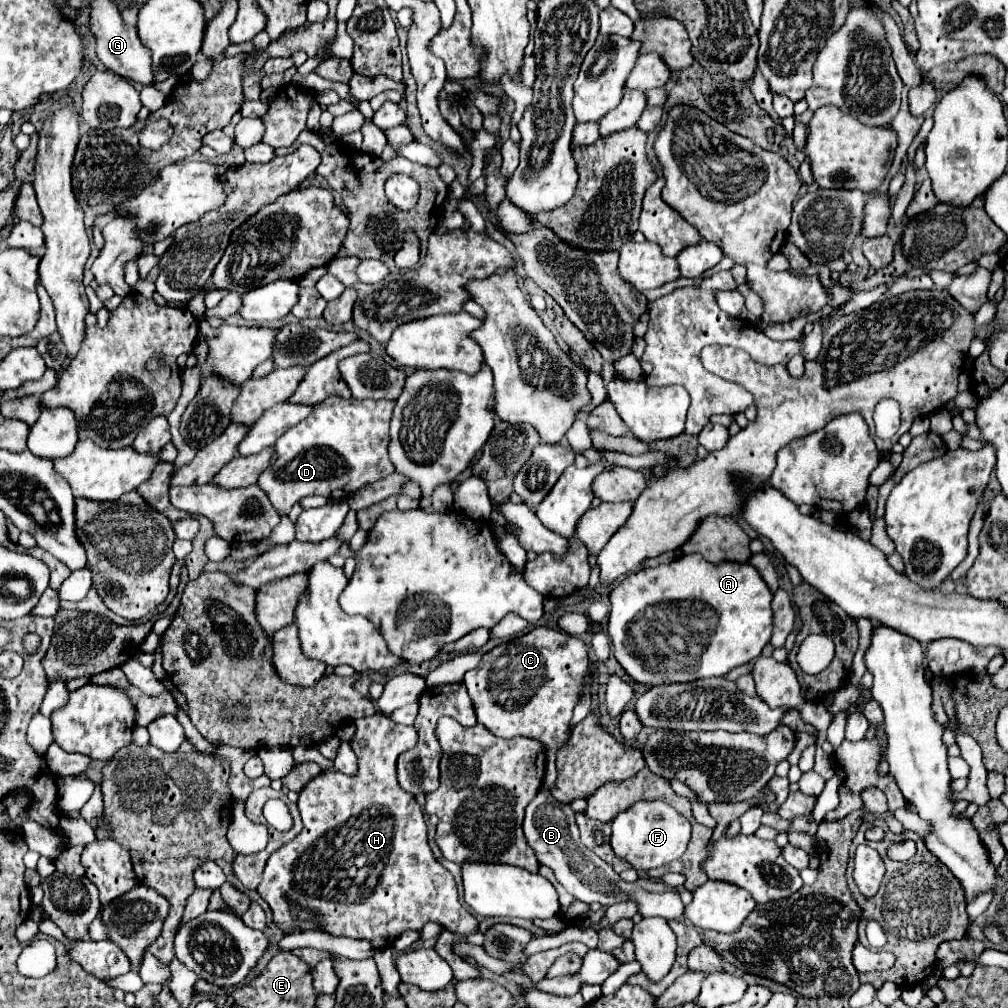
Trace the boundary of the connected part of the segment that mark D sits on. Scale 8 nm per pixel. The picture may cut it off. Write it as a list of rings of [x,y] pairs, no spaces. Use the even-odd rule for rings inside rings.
[[[330,396],[318,402],[306,420],[280,436],[274,444],[268,468],[256,482],[270,498],[276,512],[288,514],[300,498],[314,494],[344,500],[358,488],[392,474],[394,464],[388,458],[388,428],[394,404],[394,400],[346,400]]]

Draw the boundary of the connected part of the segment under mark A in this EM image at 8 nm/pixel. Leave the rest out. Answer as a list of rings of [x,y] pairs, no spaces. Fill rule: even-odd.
[[[686,554],[670,564],[644,568],[630,574],[612,590],[610,600],[608,634],[614,646],[614,658],[626,674],[634,682],[646,686],[646,690],[668,682],[694,682],[698,678],[726,676],[732,668],[744,666],[758,658],[772,636],[772,592],[758,570],[748,562],[724,560],[712,564],[700,554]],[[680,600],[696,602],[696,608],[698,604],[704,604],[704,610],[710,610],[712,626],[708,628],[708,638],[704,638],[706,642],[694,636],[672,636],[670,646],[682,652],[668,654],[668,638],[654,638],[654,632],[650,632],[654,628],[652,608],[660,602]]]

